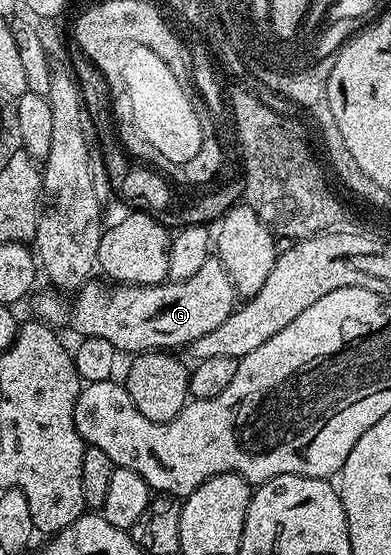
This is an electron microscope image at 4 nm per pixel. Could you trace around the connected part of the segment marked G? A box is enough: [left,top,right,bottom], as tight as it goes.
[72,256,238,355]

